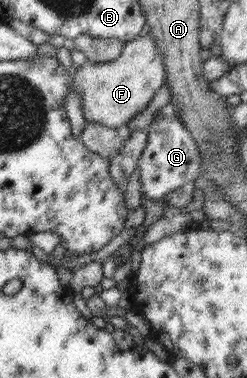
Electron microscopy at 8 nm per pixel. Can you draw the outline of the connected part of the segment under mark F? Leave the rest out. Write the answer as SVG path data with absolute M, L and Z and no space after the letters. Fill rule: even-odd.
M149 34L123 45L118 59L106 63L85 63L69 75L70 88L82 96L82 112L86 122L95 122L102 126L126 129L126 125L137 114L143 112L154 95L166 83L164 56Z

